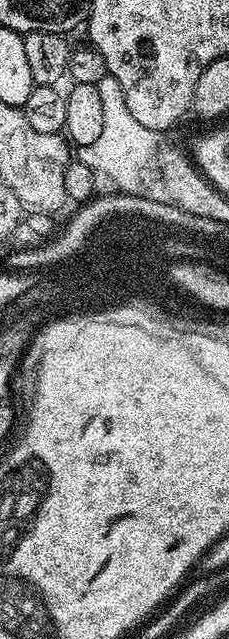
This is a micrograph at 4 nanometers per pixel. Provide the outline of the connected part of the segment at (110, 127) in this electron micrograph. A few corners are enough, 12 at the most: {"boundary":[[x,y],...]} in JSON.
{"boundary":[[118,78],[96,83],[102,131],[91,163],[136,193],[158,136],[126,106]]}

